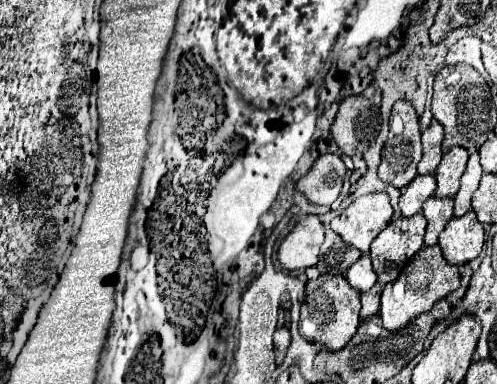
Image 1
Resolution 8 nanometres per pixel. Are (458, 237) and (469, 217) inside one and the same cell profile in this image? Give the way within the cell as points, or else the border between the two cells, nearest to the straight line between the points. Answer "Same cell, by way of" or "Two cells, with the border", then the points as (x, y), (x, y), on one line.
Same cell, by way of (461, 226)

